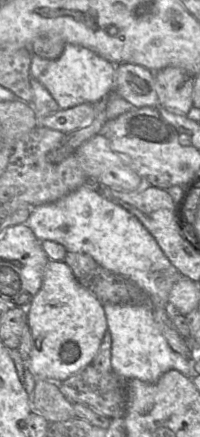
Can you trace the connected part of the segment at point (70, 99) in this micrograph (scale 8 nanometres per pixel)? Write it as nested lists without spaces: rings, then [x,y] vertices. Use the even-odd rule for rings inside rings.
[[[66,44],[62,55],[56,60],[32,55],[30,76],[49,91],[60,109],[83,103],[95,104],[113,92],[115,87],[115,65],[91,50],[73,44]]]

